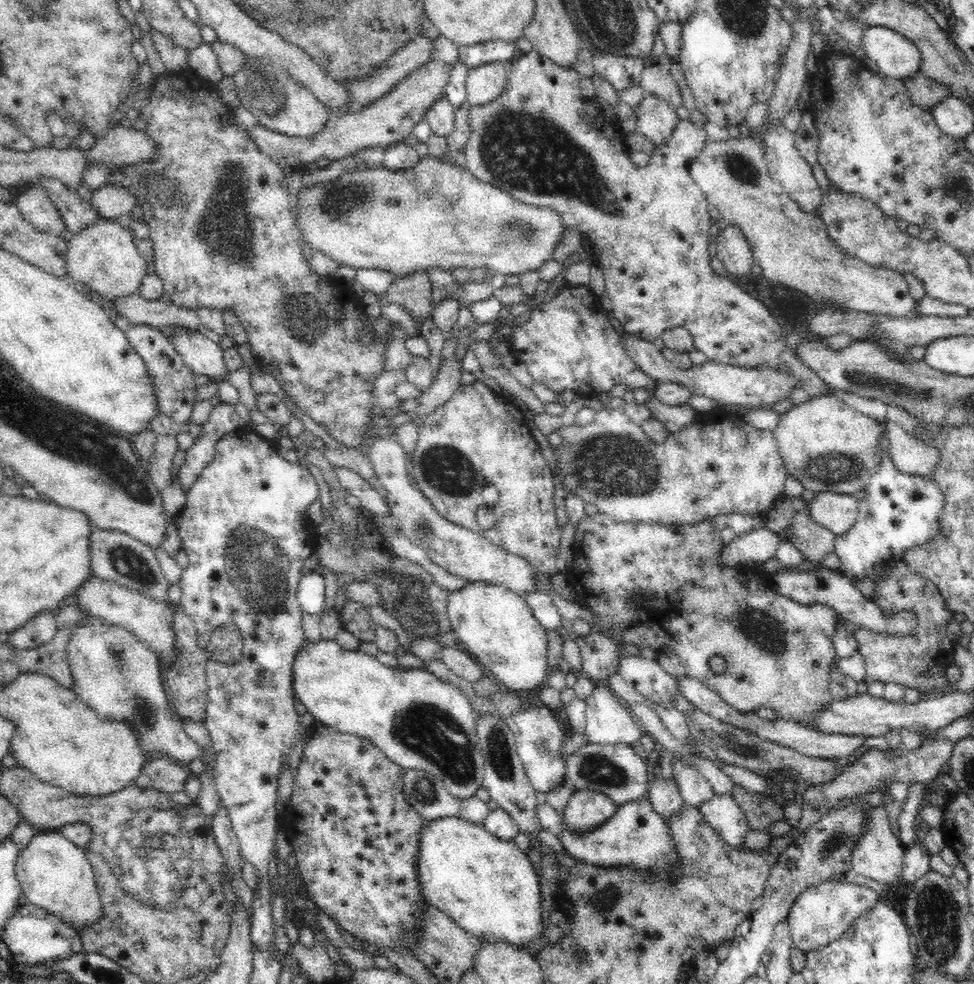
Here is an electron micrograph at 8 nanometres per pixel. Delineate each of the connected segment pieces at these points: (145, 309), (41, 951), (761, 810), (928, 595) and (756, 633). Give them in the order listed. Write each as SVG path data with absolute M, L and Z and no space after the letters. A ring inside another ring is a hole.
M139 294L123 296L112 300L118 313L126 317L131 325L146 324L160 329L168 323L182 324L189 330L198 330L202 324L198 313L174 303L146 300Z
M32 903L18 907L8 918L1 940L8 946L14 963L21 967L25 965L43 967L46 961L57 961L84 952L81 944L82 933L76 932L71 925L64 924L54 914Z
M734 784L733 788L732 798L740 810L744 811L751 830L768 833L772 824L784 821L783 807L775 804L770 797L746 791L739 784Z
M903 560L894 561L892 564L892 572L878 581L872 598L886 615L900 611L916 613L918 626L907 637L876 634L871 630L854 628L854 636L865 663L863 681L868 685L872 682L893 682L918 691L950 685L944 672L954 663L953 654L957 642L946 635L946 630L948 623L953 621L954 612L948 609L947 600L934 583L916 574Z
M608 514L585 515L580 520L575 531L574 540L574 557L569 565L564 566L564 572L570 585L574 588L578 600L582 600L586 604L586 608L590 612L596 614L596 622L591 624L592 632L588 636L579 636L575 639L580 648L582 655L582 667L578 675L586 676L589 679L607 680L611 675L615 674L620 665L622 654L620 654L620 644L634 644L636 647L650 647L656 652L667 652L676 654L682 665L686 669L687 676L695 678L697 681L703 682L706 688L716 693L726 705L732 706L738 713L750 714L755 713L760 707L773 707L778 711L778 718L785 721L794 721L801 723L810 720L817 714L820 707L824 707L826 703L833 700L831 690L829 689L830 670L833 662L837 660L837 653L834 647L835 632L838 628L840 616L831 606L824 603L800 603L798 600L787 598L779 594L775 589L776 586L771 580L771 576L767 572L762 572L760 567L756 565L734 565L726 567L720 565L722 550L725 548L721 538L721 531L715 528L714 520L708 518L703 522L694 525L671 525L666 523L644 523L644 522L619 522L614 520ZM638 588L642 590L656 590L656 598L646 600L646 602L632 602L628 598L638 598L636 592ZM602 630L618 630L620 636L610 638L606 634L602 634ZM715 655L720 655L726 663L725 671L716 674L710 671L709 659Z

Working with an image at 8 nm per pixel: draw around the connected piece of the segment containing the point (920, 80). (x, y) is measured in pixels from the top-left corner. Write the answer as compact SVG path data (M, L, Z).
M922 72L904 81L910 99L922 109L932 110L936 104L952 95L948 87L926 77Z

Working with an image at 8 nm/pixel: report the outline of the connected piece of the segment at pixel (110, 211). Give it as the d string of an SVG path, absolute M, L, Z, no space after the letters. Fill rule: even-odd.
M108 185L96 189L91 195L91 205L97 210L101 220L116 220L126 216L136 208L138 199L124 187Z

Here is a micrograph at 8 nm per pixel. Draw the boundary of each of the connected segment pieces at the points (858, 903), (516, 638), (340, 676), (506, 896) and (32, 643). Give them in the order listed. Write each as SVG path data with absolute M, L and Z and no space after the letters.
M825 879L805 887L793 902L787 923L792 942L805 953L824 948L839 940L851 927L880 901L880 894L868 886L837 879Z
M469 582L464 588L449 592L447 604L451 630L458 635L459 642L464 644L466 652L470 650L488 670L496 676L496 682L506 692L525 693L540 689L540 684L547 680L550 673L548 663L548 637L546 630L534 616L534 611L526 599L518 594L506 591L502 587L486 582Z
M323 638L316 643L306 641L292 670L294 694L312 713L314 720L344 733L371 739L386 757L403 769L421 770L426 776L441 780L450 795L460 802L476 797L483 786L484 757L476 734L475 707L459 687L444 682L425 668L386 668L376 657L359 650L344 650L335 639Z
M458 816L430 820L420 834L418 856L419 882L430 906L445 912L460 928L484 941L501 942L525 950L544 934L541 882L528 855L510 840L500 840L484 826Z
M44 610L32 620L28 620L24 626L20 626L18 630L9 633L7 643L16 649L34 649L51 642L58 629L58 612Z

